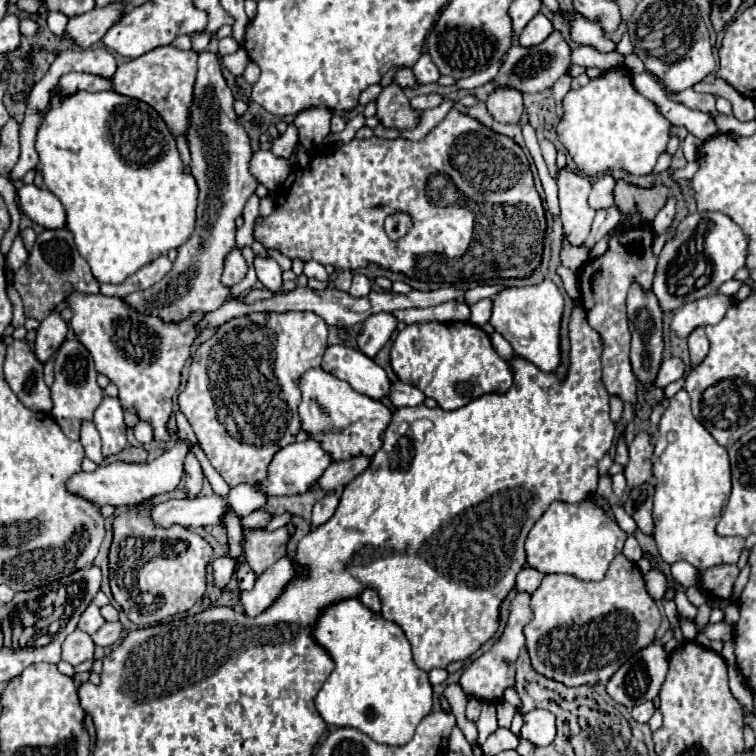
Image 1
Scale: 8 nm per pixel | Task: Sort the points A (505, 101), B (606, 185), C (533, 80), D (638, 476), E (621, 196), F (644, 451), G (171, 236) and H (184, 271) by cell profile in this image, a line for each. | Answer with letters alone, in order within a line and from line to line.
A
B
C
D F
E
G
H

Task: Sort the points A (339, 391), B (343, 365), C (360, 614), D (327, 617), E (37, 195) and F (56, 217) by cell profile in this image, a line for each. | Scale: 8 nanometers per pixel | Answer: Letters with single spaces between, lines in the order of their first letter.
A
B
C D
E F

